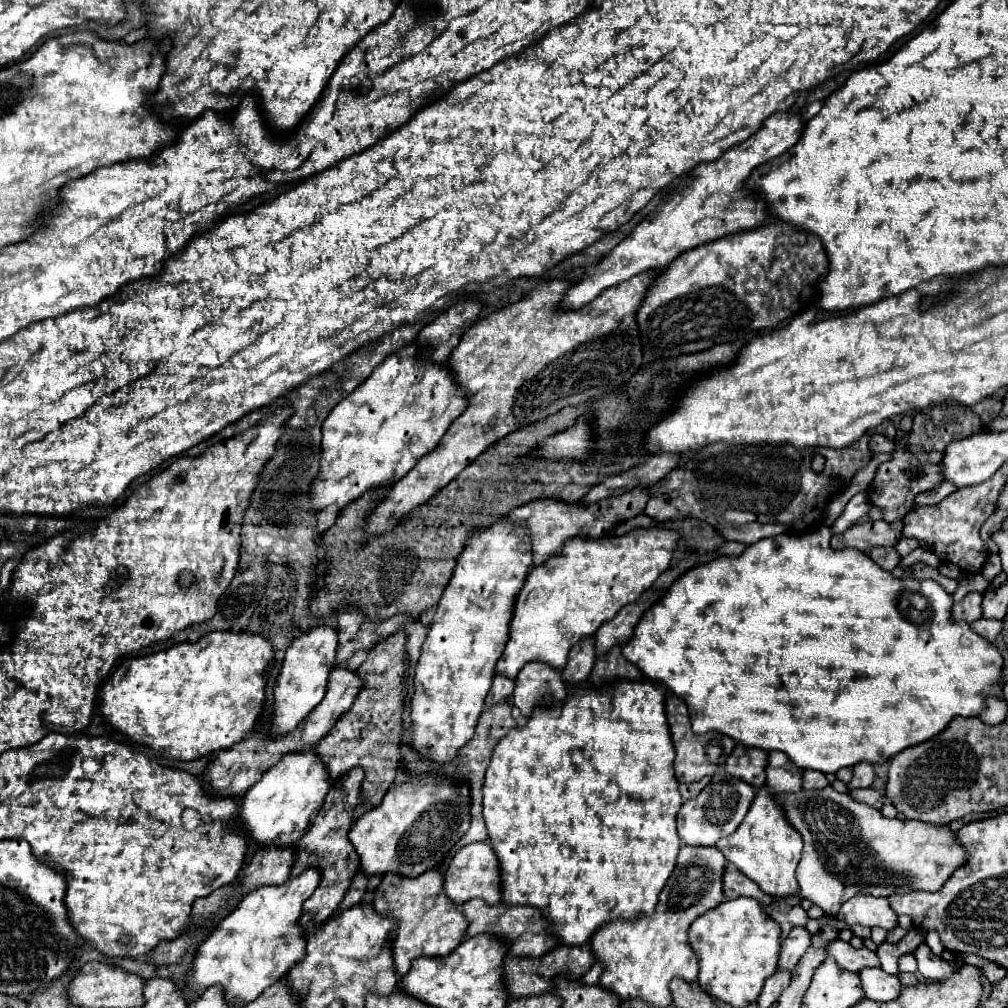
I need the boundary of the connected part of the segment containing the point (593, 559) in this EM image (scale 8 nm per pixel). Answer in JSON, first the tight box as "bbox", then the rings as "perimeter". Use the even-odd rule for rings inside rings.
{"bbox":[496,529,678,679],"perimeter":[[[634,529],[626,537],[602,537],[602,539],[568,539],[558,555],[532,567],[524,589],[518,595],[514,617],[510,623],[510,639],[502,657],[498,659],[496,671],[508,679],[516,679],[518,671],[534,659],[540,659],[556,669],[564,669],[572,645],[576,645],[584,635],[592,635],[598,627],[610,621],[624,605],[636,601],[670,565],[678,537],[666,533],[666,529]]]}

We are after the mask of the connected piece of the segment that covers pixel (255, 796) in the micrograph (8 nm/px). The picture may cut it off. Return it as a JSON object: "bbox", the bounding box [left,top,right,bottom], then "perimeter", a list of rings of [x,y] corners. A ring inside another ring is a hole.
{"bbox":[240,747,330,845],"perimeter":[[[316,747],[298,749],[298,753],[286,753],[286,757],[282,757],[274,769],[268,769],[262,779],[254,783],[240,799],[240,821],[262,845],[296,843],[310,827],[310,821],[314,821],[328,789],[330,775],[318,759]]]}

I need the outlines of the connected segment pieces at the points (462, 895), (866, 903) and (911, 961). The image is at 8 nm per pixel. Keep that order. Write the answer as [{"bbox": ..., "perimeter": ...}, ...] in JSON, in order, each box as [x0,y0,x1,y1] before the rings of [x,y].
[{"bbox":[444,843,502,905],"perimeter":[[[470,843],[452,857],[452,863],[444,875],[444,891],[458,905],[474,897],[482,897],[488,905],[498,905],[502,901],[502,879],[498,877],[498,873],[498,857],[494,857],[494,849],[490,849],[490,843]]]},{"bbox":[838,893,898,931],"perimeter":[[[858,893],[844,903],[840,909],[838,919],[852,925],[866,925],[866,927],[882,927],[886,931],[894,931],[898,927],[898,915],[892,911],[886,897],[872,897],[866,893]]]},{"bbox":[898,953,916,973],"perimeter":[[[912,953],[902,955],[902,957],[898,959],[898,971],[900,971],[900,973],[916,973],[916,959],[914,959]]]}]

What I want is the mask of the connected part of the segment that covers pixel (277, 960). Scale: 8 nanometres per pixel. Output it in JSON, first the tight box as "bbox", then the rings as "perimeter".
{"bbox":[188,869,318,1003],"perimeter":[[[308,869],[302,877],[290,877],[282,885],[264,885],[250,891],[226,919],[200,945],[194,965],[188,971],[190,991],[202,993],[212,985],[226,989],[230,1003],[254,1001],[266,987],[280,981],[304,955],[306,939],[298,923],[306,897],[318,887],[318,869]]]}

